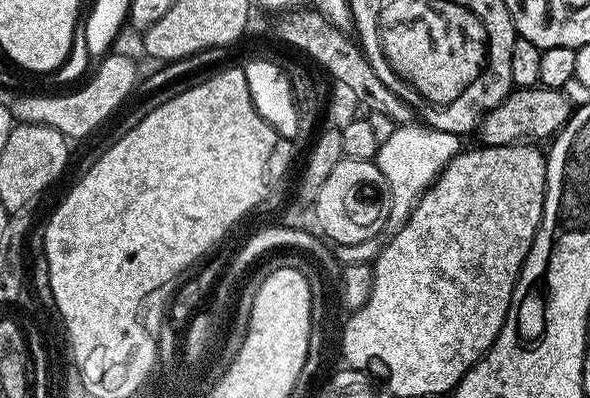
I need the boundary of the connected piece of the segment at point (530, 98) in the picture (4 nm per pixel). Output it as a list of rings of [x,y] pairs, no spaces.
[[[520,87],[511,90],[500,105],[493,107],[476,128],[481,142],[487,147],[499,147],[505,143],[538,141],[534,139],[553,140],[554,136],[565,127],[572,116],[572,106],[562,96],[561,90],[553,87]]]

